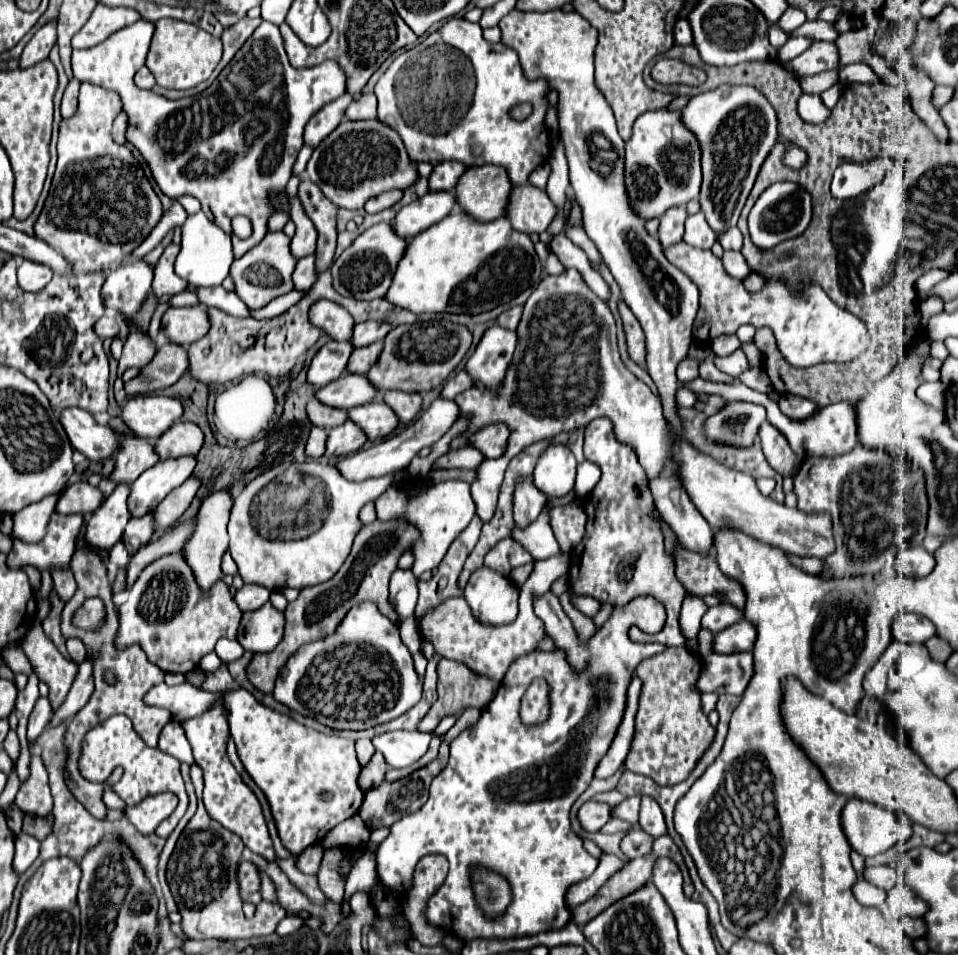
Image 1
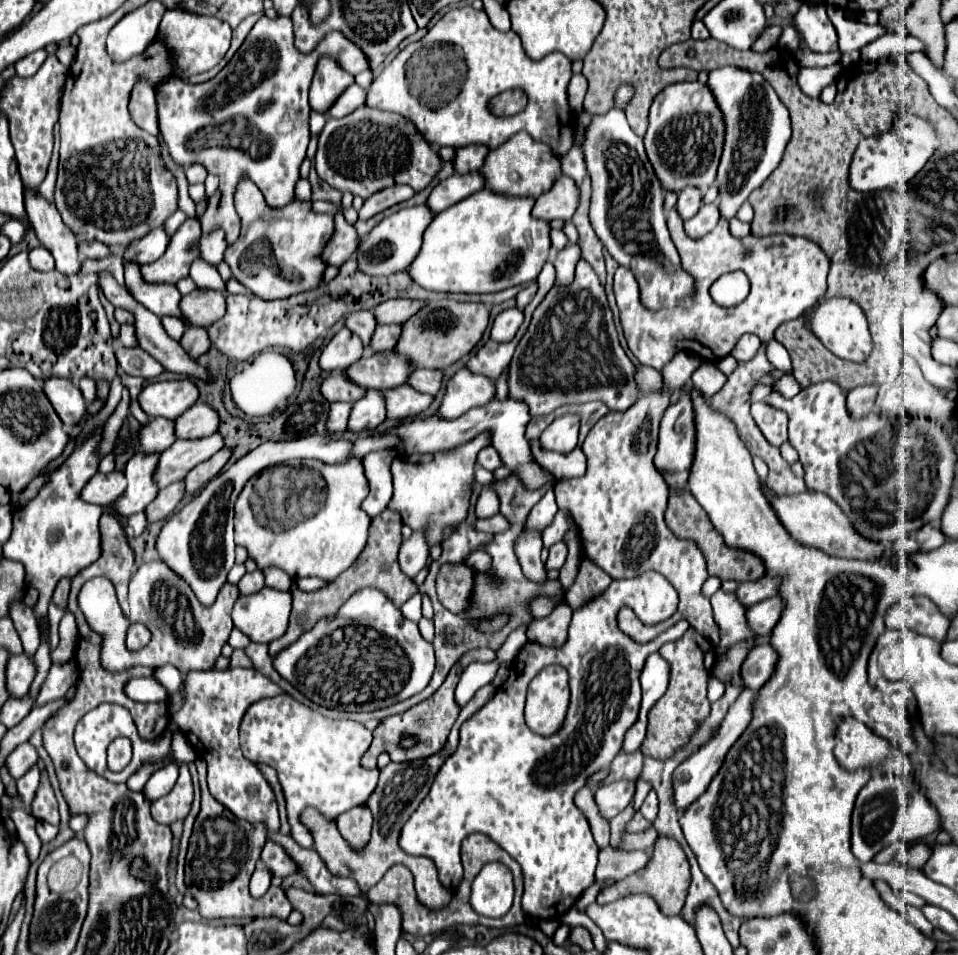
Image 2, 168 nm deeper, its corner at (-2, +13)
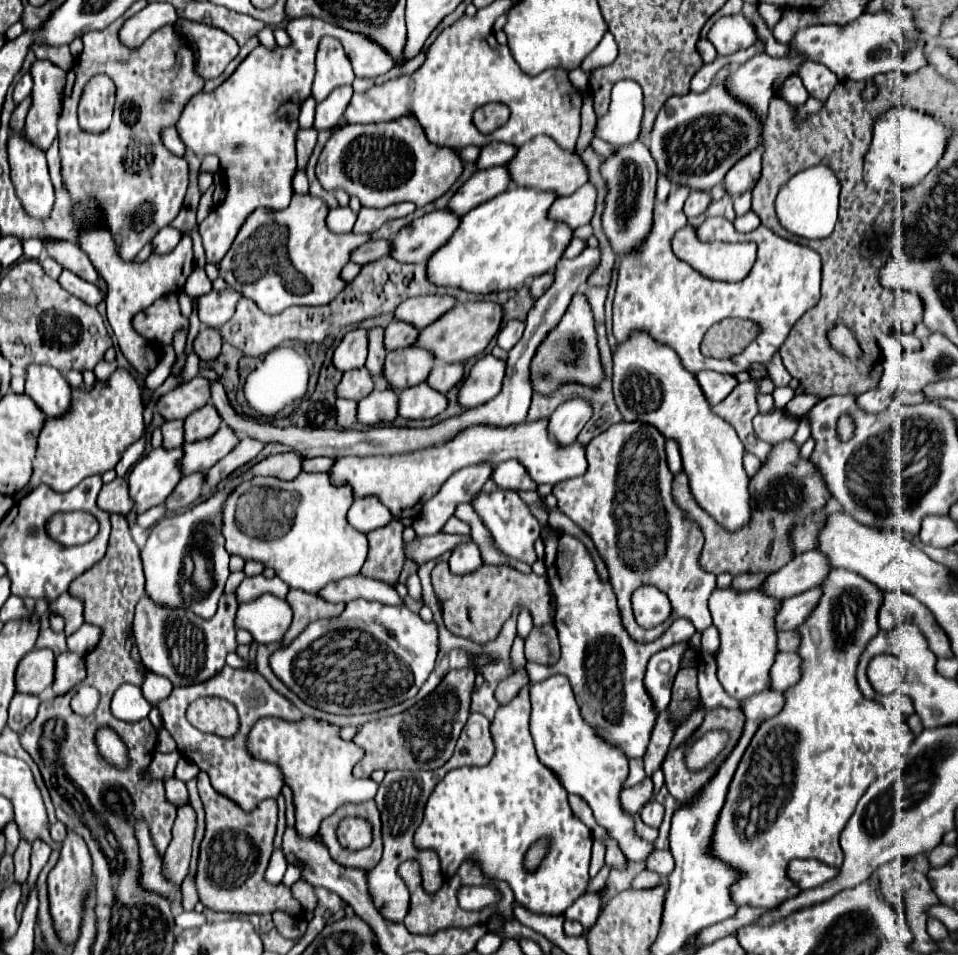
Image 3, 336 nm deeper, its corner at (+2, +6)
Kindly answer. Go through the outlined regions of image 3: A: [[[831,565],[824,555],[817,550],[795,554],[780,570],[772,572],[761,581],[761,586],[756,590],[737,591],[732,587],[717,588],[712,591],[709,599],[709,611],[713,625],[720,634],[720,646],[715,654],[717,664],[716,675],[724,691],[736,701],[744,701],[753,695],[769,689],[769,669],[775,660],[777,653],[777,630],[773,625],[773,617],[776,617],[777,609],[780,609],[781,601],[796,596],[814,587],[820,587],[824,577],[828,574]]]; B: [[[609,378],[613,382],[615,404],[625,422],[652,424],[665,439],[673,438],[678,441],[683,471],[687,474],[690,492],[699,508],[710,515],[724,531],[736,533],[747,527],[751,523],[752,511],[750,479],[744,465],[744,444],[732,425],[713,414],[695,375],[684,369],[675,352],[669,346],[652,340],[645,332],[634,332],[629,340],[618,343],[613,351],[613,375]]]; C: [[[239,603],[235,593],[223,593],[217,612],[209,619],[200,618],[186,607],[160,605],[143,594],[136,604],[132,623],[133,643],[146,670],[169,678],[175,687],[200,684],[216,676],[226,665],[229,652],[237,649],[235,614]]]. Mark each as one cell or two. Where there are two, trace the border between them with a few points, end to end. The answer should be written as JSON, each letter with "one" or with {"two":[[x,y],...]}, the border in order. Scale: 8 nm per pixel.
{"A":{"two":[[758,590],[770,598],[780,601]]},"B":"one","C":"one"}

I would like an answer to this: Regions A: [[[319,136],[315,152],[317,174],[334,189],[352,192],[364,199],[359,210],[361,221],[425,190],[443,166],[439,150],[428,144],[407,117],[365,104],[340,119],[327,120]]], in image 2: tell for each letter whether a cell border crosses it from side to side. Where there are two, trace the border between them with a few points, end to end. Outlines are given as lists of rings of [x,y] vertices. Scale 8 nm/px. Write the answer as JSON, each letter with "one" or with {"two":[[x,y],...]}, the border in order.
{"A":{"two":[[415,192],[407,184],[396,184],[374,192],[364,200]]}}

